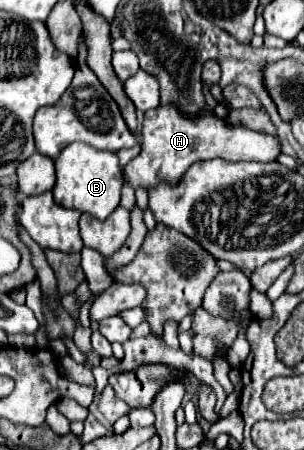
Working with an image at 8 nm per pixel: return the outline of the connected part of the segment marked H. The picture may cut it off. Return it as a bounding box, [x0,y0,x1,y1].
[124,106,280,188]

